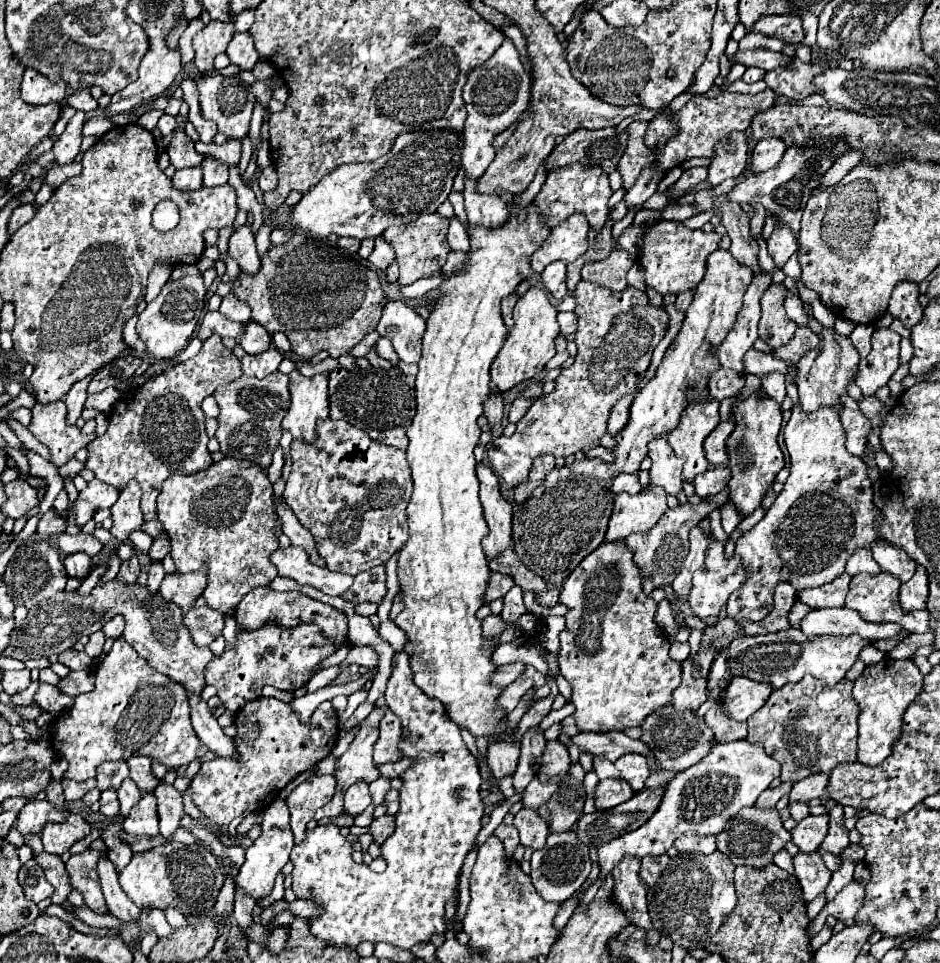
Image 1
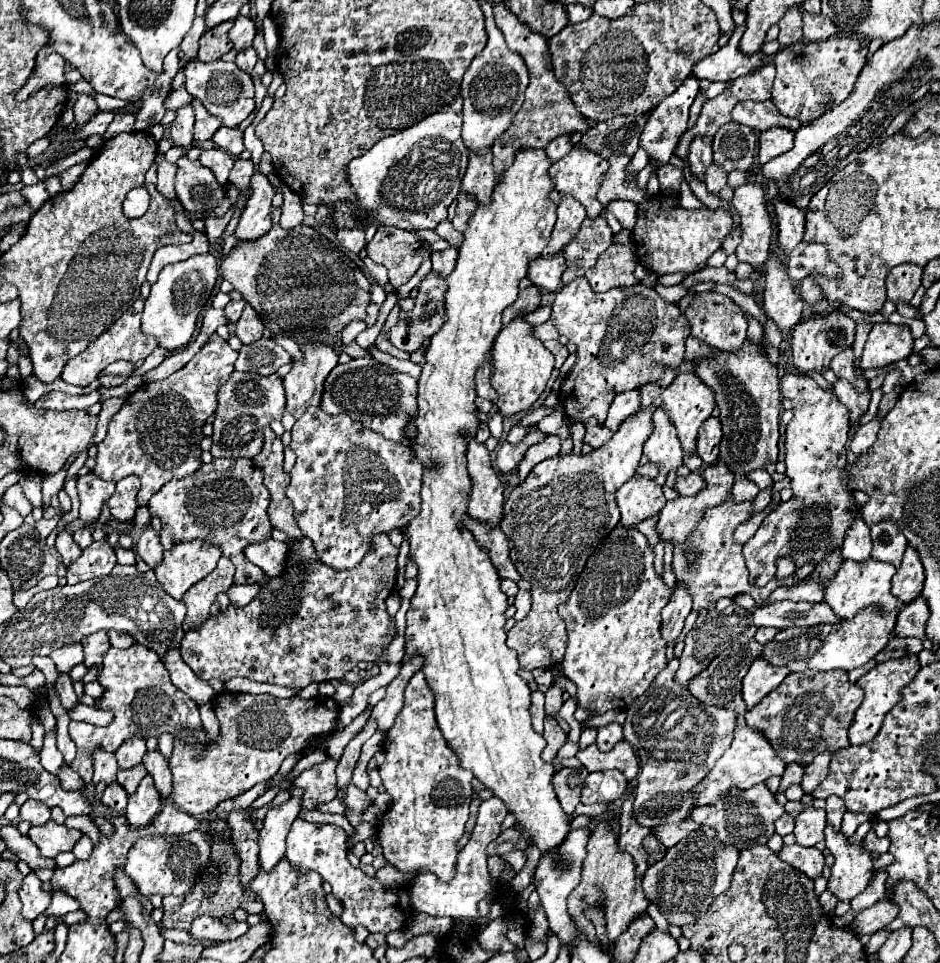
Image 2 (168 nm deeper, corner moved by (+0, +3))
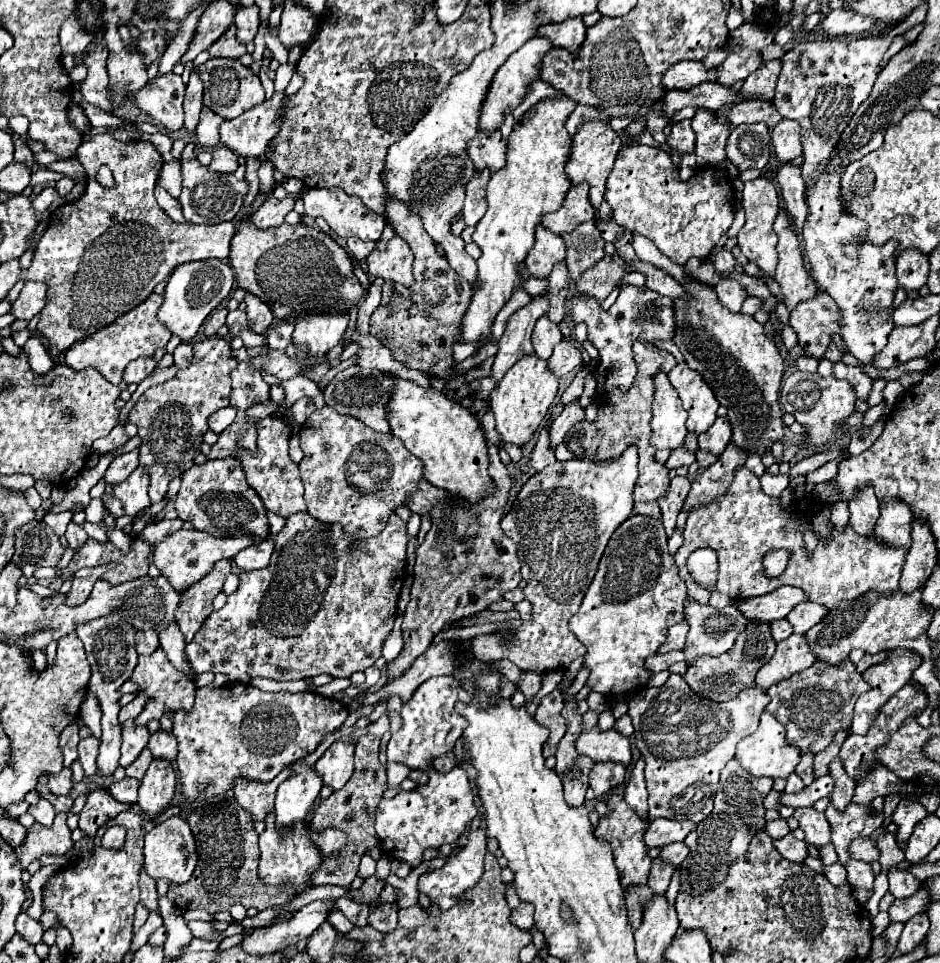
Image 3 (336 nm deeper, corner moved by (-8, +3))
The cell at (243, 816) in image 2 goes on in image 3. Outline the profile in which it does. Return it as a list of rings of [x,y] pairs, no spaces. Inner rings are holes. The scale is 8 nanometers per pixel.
[[[293,764],[287,765],[272,782],[254,783],[254,781],[244,781],[238,779],[234,787],[234,795],[238,805],[246,809],[254,821],[264,821],[266,815],[274,809],[274,795],[279,785],[293,773]]]

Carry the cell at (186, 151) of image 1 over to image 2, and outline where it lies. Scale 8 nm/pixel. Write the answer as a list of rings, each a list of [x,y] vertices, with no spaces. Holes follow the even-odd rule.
[[[186,105],[176,111],[176,119],[170,125],[170,139],[176,147],[190,147],[192,145],[192,127],[194,127],[194,109]]]

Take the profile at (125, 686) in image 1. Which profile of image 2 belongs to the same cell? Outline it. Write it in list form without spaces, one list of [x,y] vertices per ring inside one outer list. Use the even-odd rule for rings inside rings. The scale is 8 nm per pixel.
[[[134,643],[134,647],[130,649],[112,647],[104,657],[104,669],[98,675],[98,681],[106,689],[106,693],[102,695],[102,699],[98,699],[96,707],[106,707],[114,711],[114,721],[108,727],[94,727],[88,723],[70,721],[70,737],[78,747],[76,759],[70,767],[82,777],[84,783],[92,781],[92,751],[96,747],[102,747],[114,753],[118,745],[122,745],[122,741],[130,735],[140,739],[158,737],[162,733],[188,737],[188,731],[196,729],[196,741],[204,741],[198,705],[170,683],[170,675],[162,667],[160,657],[148,647],[142,647],[138,643]]]

